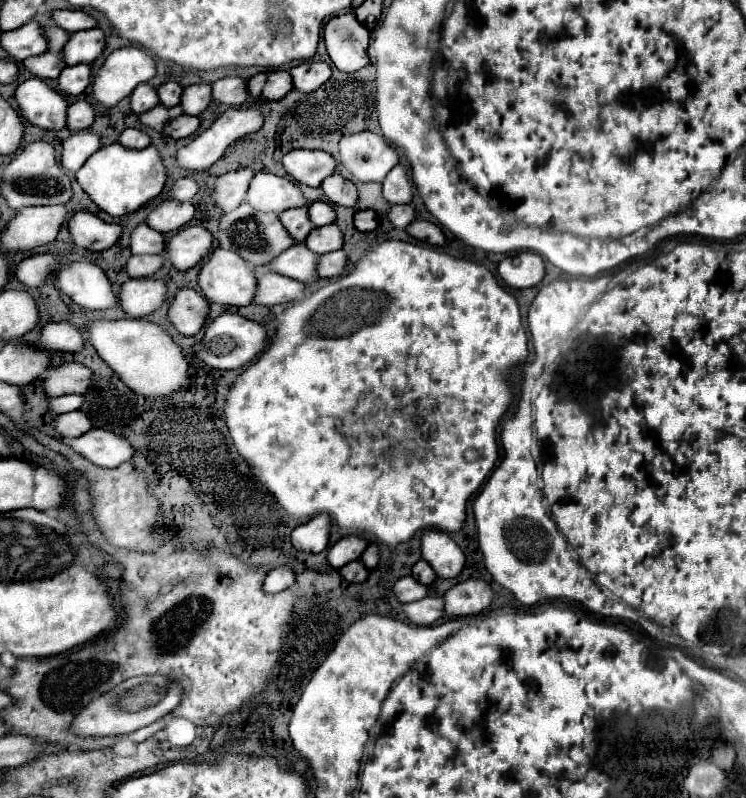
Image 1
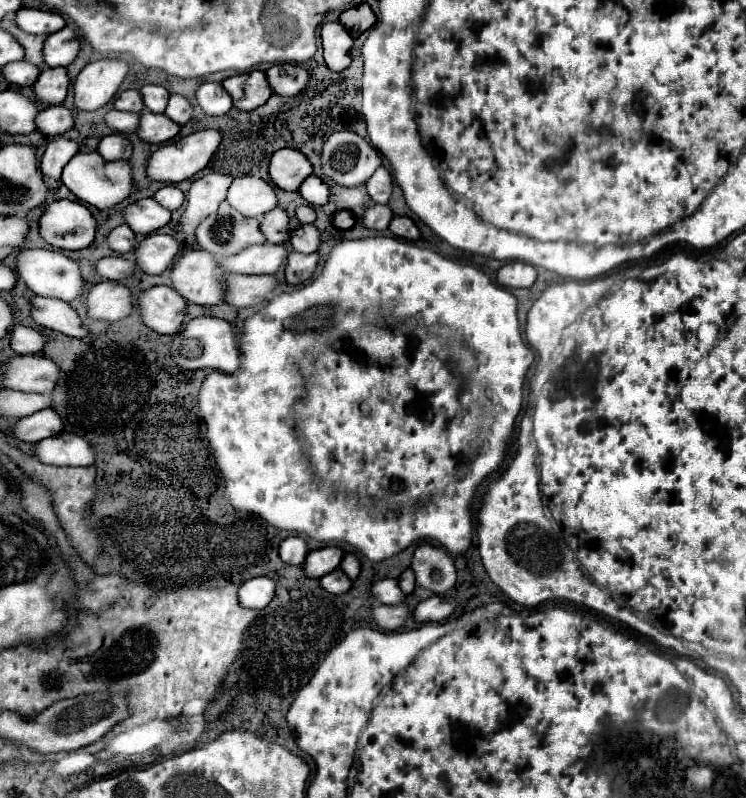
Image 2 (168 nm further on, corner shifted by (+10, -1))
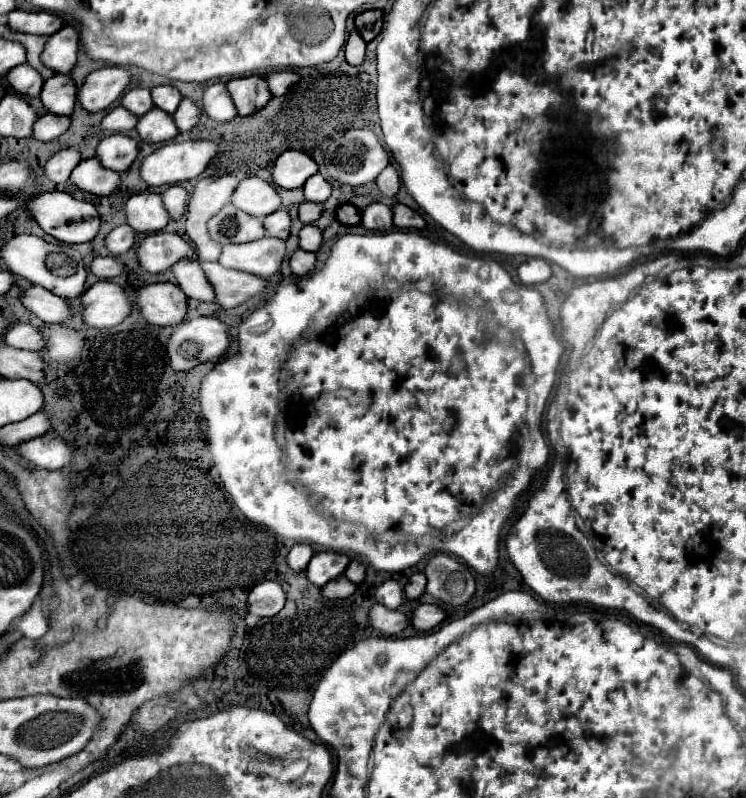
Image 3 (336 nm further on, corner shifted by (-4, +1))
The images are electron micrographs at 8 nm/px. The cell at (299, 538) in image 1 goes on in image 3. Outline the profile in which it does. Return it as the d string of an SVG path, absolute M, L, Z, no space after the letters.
M299 543L299 545L295 545L295 547L289 551L287 563L289 563L289 567L291 567L293 571L305 571L305 567L309 565L309 559L311 559L311 557L313 557L311 547Z

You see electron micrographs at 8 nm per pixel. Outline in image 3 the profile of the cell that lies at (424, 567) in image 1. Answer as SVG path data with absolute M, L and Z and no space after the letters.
M423 573L411 575L405 583L405 597L409 601L413 601L413 599L419 599L423 595L423 591L425 591L425 575Z

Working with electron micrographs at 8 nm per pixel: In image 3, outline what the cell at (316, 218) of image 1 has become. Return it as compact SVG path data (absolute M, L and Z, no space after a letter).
M305 201L305 203L299 205L299 221L305 223L305 225L315 223L321 217L321 213L323 213L323 205L319 205L319 203Z

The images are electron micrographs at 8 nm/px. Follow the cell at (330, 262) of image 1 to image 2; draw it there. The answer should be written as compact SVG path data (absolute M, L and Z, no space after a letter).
M291 253L289 261L287 261L287 269L285 269L285 277L287 277L287 285L303 285L311 279L311 275L315 273L315 267L319 263L319 255L303 255L303 253Z

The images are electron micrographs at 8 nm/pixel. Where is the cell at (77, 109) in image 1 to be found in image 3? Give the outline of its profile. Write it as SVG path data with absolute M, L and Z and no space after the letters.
M45 113L41 115L37 121L35 121L35 127L33 127L33 137L37 141L43 141L43 143L49 143L53 139L57 139L59 135L63 135L69 127L69 117L63 117L63 115L53 115L53 113Z

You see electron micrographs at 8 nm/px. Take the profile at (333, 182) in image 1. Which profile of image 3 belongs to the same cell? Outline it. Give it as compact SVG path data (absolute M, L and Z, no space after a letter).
M315 173L311 175L305 185L303 185L303 193L305 193L305 199L307 201L313 201L313 203L325 203L331 195L331 185L323 179L321 173Z

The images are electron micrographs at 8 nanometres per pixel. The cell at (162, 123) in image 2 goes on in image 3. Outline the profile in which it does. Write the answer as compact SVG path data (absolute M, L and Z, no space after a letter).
M153 107L147 115L141 115L135 129L139 137L147 143L165 143L179 133L173 123L173 117L165 111L159 111L157 107Z

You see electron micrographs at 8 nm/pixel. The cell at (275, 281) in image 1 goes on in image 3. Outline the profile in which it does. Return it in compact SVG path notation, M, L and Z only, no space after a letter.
M201 261L201 269L205 271L209 283L215 289L215 301L223 309L233 309L245 303L265 287L265 279L251 273L221 267L215 261Z

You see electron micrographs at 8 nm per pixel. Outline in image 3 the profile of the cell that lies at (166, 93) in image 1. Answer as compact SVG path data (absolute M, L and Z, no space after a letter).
M171 85L153 87L153 89L151 89L151 95L153 95L155 107L167 111L169 115L179 107L179 103L181 103L181 99L183 99L181 93L179 93L175 87L171 87Z

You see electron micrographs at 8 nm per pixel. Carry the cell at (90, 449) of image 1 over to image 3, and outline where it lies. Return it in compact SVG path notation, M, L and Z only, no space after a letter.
M53 431L45 433L43 437L35 437L27 443L19 443L15 451L29 461L33 467L39 469L61 469L71 463L71 447L59 439Z

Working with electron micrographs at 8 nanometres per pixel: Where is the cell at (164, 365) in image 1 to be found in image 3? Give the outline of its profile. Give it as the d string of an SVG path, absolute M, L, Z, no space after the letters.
M31 285L29 289L25 289L19 295L19 301L27 311L31 311L33 315L37 315L47 323L63 323L65 317L69 315L69 307L65 299L53 295L51 291L39 285Z

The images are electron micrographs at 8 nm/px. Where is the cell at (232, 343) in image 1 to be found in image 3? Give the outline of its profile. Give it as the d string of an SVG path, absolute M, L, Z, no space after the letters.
M213 317L185 319L173 327L167 357L173 371L189 371L199 363L221 357L229 347L227 325Z

